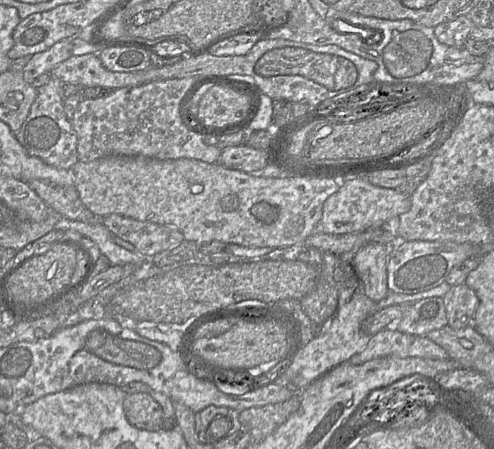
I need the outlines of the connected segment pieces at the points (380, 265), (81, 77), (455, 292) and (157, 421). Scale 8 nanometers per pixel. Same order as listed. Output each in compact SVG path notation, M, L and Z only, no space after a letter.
M370 243L351 257L364 293L375 302L381 301L389 292L387 262L390 247L389 244Z
M98 51L80 56L72 55L53 68L50 75L63 82L84 87L102 87L106 90L147 83L143 71L113 72L108 70L103 66Z
M466 283L451 286L443 297L446 309L447 324L454 329L461 329L473 324L478 306L476 292Z
M148 393L126 394L123 408L127 420L138 429L158 431L165 416L162 406Z

